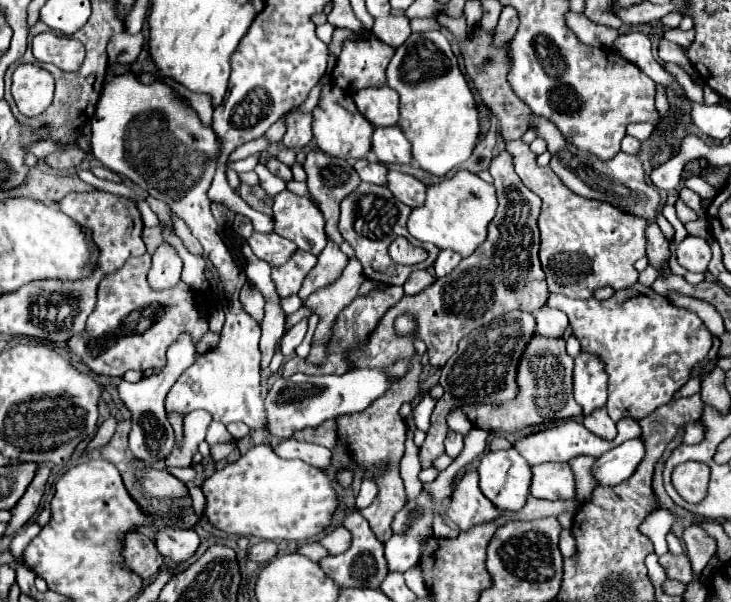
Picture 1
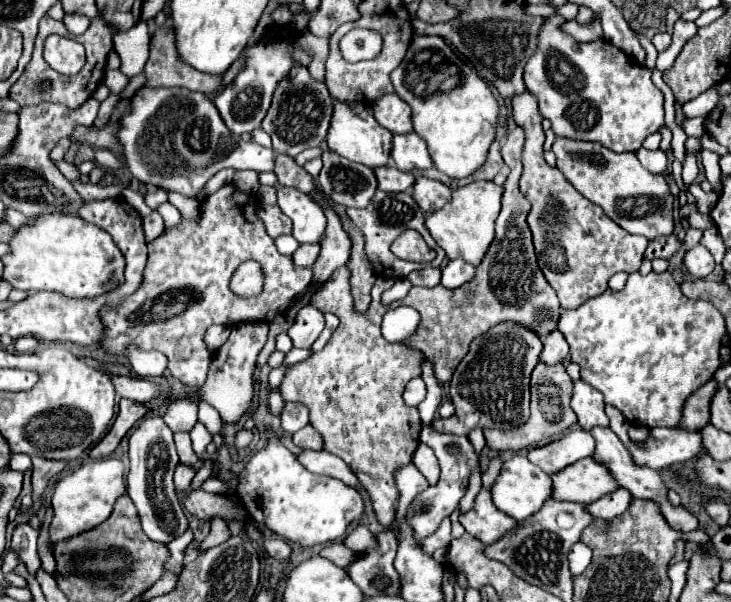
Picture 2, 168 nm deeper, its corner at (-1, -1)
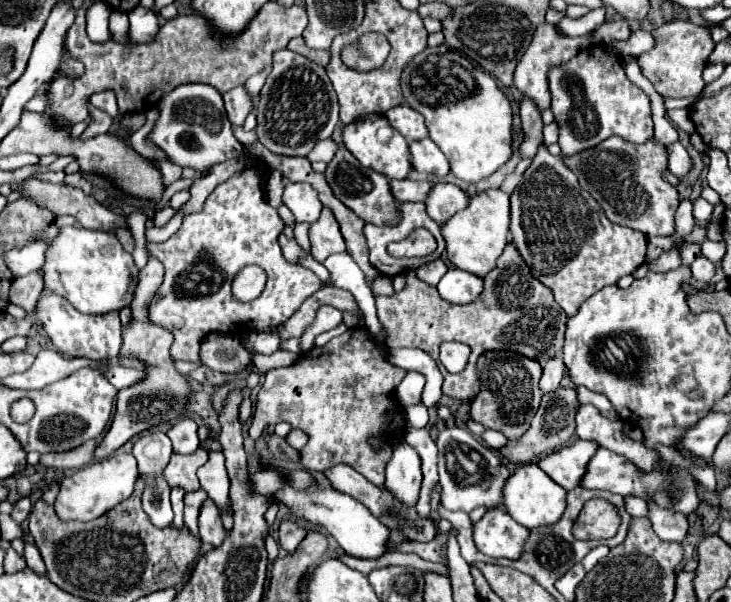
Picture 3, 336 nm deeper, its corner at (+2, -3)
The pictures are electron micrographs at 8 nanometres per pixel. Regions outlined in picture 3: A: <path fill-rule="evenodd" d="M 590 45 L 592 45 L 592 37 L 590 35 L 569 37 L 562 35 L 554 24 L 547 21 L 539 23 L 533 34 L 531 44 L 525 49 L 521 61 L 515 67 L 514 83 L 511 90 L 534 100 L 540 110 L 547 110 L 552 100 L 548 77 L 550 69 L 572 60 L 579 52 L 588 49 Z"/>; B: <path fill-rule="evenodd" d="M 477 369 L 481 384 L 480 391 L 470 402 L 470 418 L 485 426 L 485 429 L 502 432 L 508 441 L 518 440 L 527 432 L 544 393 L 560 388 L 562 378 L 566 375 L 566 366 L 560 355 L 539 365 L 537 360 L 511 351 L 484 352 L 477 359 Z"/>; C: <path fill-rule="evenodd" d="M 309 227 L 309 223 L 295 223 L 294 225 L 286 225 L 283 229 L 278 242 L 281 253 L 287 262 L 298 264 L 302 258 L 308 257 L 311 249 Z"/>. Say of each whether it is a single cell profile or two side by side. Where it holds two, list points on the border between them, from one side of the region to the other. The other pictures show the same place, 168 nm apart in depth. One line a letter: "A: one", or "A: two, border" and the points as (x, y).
A: one
B: two, border (542, 365), (538, 387), (543, 393)
C: two, border (294, 225), (294, 239), (308, 252)

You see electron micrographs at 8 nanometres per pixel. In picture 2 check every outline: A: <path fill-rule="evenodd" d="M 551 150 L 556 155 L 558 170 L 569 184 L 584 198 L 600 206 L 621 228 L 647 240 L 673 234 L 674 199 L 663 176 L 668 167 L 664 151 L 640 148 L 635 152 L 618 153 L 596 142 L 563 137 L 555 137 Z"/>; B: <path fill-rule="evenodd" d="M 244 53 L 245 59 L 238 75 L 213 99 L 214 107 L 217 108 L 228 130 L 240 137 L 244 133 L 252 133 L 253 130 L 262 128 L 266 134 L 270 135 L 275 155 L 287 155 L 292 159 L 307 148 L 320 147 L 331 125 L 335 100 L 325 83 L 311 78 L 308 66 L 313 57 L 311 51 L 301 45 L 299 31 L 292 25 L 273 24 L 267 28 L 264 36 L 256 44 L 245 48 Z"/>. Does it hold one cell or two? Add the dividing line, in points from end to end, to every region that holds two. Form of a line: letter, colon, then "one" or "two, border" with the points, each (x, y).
A: two, border (635, 152), (638, 160), (645, 167), (654, 173), (662, 175)
B: two, border (307, 69), (297, 65), (277, 84), (270, 105), (261, 122), (261, 127)

